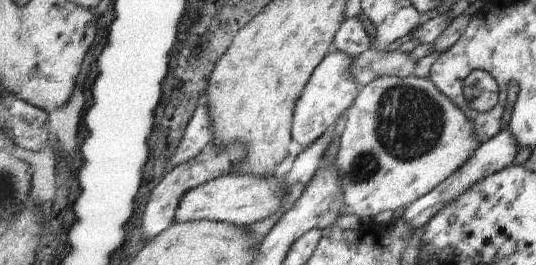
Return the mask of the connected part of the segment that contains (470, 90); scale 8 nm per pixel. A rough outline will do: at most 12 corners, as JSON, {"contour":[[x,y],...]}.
{"contour":[[470,71],[464,99],[482,113],[497,104],[497,83],[485,71]]}

